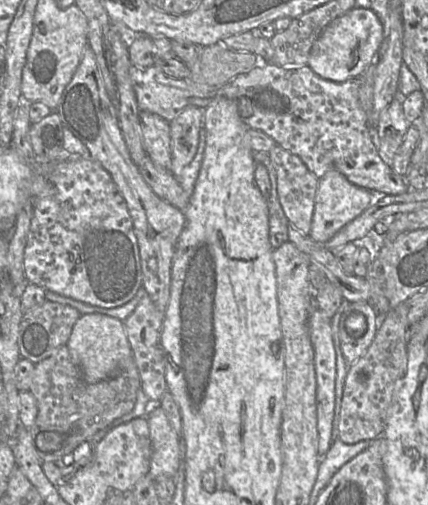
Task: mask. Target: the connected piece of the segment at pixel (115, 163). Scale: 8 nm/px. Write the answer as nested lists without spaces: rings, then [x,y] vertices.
[[[88,42],[78,68],[53,112],[60,116],[64,127],[87,147],[90,158],[99,162],[118,186],[127,203],[138,242],[142,288],[157,309],[165,312],[170,298],[171,267],[176,244],[186,218],[184,211],[160,199],[153,192],[144,180],[139,166],[132,160],[119,125],[118,102],[113,102],[109,97],[99,74],[95,54]]]

